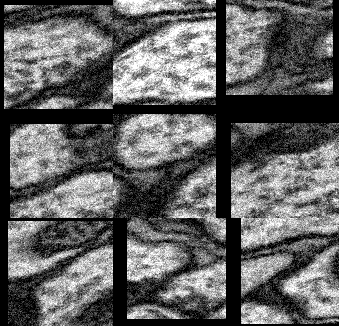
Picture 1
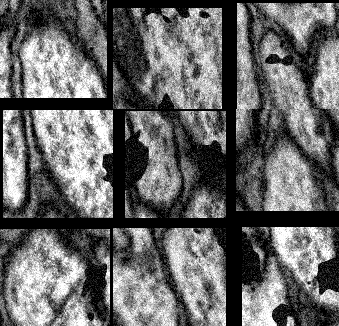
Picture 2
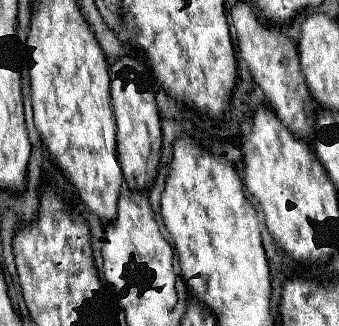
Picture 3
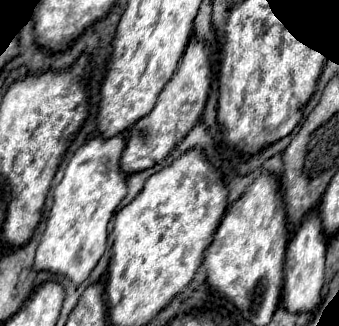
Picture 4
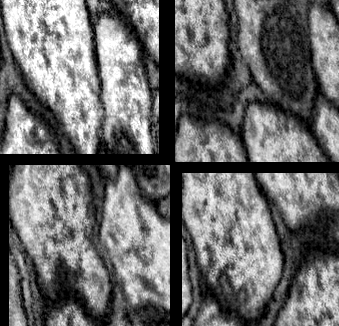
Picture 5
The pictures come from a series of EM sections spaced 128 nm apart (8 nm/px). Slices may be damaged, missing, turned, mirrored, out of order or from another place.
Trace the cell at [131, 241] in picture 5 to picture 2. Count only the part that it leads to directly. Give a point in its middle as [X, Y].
[138, 290]

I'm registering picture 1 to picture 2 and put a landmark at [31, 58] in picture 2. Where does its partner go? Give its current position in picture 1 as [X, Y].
[263, 16]

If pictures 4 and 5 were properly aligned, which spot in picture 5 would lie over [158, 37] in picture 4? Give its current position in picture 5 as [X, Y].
[64, 62]

